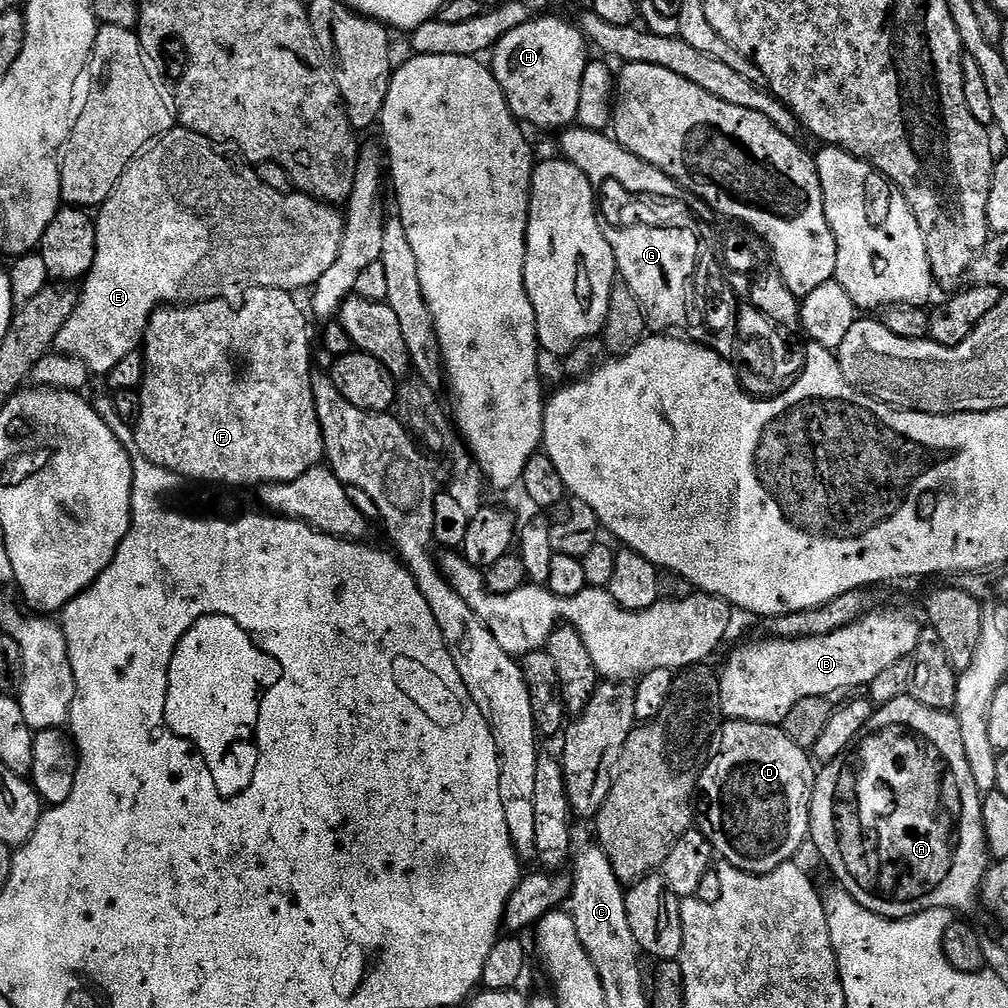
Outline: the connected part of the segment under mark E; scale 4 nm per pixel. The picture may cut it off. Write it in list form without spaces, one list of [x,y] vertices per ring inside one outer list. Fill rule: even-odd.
[[[179,126],[173,127],[171,132],[164,133],[158,140],[153,140],[144,151],[140,152],[134,159],[126,166],[126,170],[122,170],[122,178],[118,178],[118,182],[114,186],[114,190],[110,194],[110,198],[106,198],[104,203],[99,205],[98,211],[95,213],[94,221],[97,234],[97,253],[94,254],[94,262],[88,275],[82,280],[82,286],[79,289],[76,298],[76,309],[70,314],[70,318],[66,318],[66,322],[62,326],[62,330],[58,330],[56,335],[56,343],[54,345],[55,351],[63,354],[63,356],[73,356],[78,358],[85,366],[88,367],[89,373],[100,375],[100,378],[107,377],[110,370],[114,370],[114,366],[118,366],[118,362],[122,362],[122,358],[126,358],[126,354],[137,351],[141,347],[144,332],[148,328],[149,318],[156,313],[157,308],[165,306],[187,306],[190,304],[204,304],[207,300],[218,300],[225,295],[224,291],[227,288],[236,288],[241,284],[244,290],[249,288],[277,288],[283,292],[290,292],[293,294],[299,293],[299,288],[305,290],[311,289],[317,282],[318,278],[322,278],[322,274],[326,274],[326,270],[330,270],[330,266],[334,266],[334,258],[338,258],[338,250],[342,250],[342,234],[344,233],[344,212],[339,207],[323,203],[315,200],[313,196],[305,196],[303,194],[289,194],[284,195],[272,190],[270,187],[263,185],[258,178],[255,167],[249,166],[247,163],[239,162],[235,164],[228,156],[223,156],[221,149],[210,139],[197,132],[191,132],[188,128],[181,128]]]

